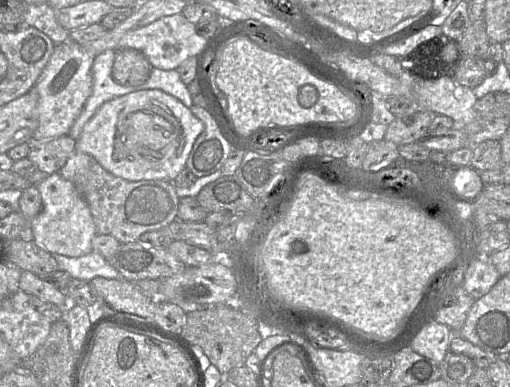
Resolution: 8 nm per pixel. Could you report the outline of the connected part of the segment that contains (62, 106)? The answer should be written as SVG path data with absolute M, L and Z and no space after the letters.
M70 39L56 44L48 63L34 85L38 93L38 126L34 132L33 141L69 135L74 121L92 93L94 58L79 43Z

